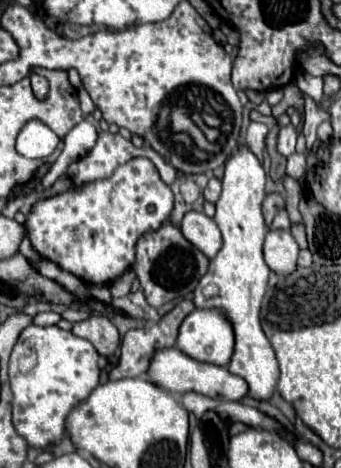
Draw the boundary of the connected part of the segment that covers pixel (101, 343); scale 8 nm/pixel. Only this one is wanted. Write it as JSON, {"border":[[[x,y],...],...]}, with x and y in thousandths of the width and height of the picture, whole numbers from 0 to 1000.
{"border":[[[270,675],[246,688],[223,688],[211,709],[235,722],[264,726],[299,761],[328,761],[352,739],[346,705],[311,675]]]}

